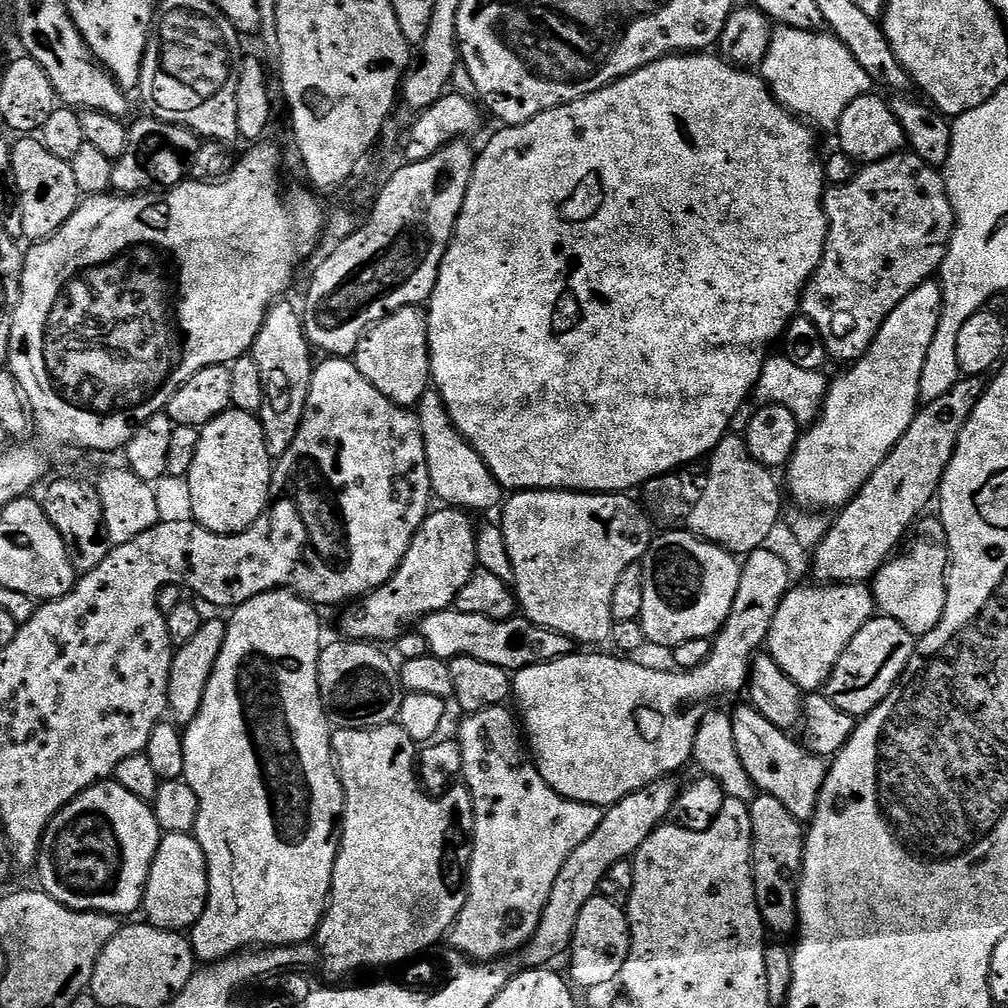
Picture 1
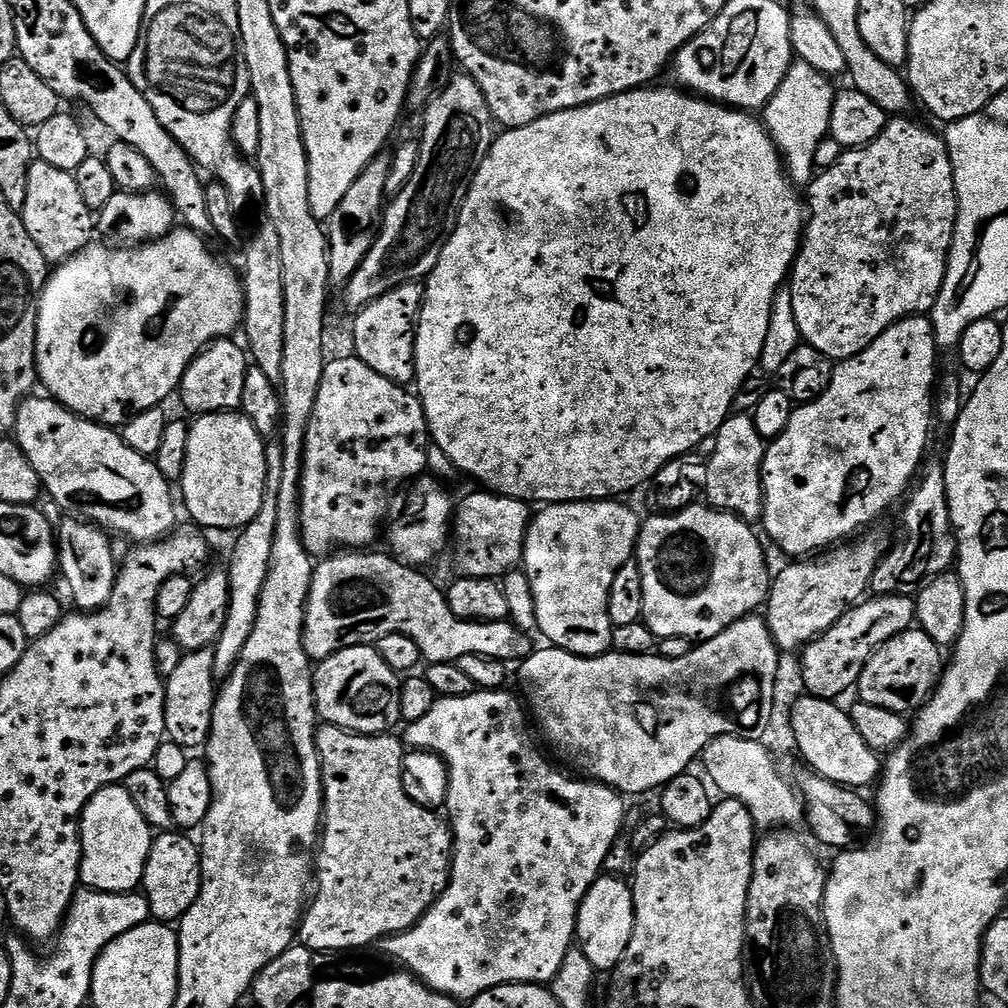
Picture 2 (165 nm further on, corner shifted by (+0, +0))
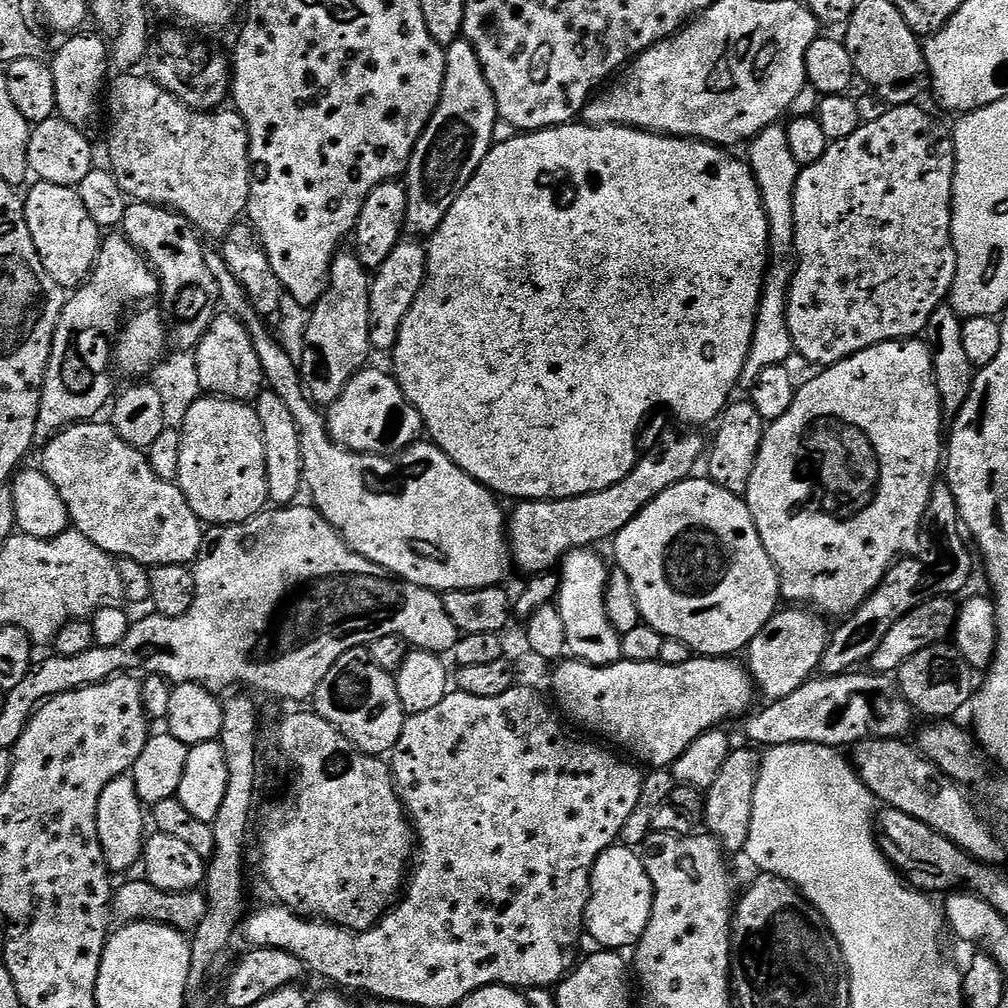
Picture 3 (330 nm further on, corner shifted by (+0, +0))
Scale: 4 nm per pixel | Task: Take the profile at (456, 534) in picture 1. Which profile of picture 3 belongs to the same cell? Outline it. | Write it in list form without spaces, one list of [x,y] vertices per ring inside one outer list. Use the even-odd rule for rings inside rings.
[[[684,430],[681,436],[672,436],[664,445],[660,452],[653,456],[641,455],[636,461],[634,470],[622,482],[610,486],[606,490],[598,490],[590,494],[582,494],[574,498],[565,500],[526,500],[515,505],[516,509],[510,512],[506,520],[506,539],[508,541],[508,550],[510,560],[513,565],[516,564],[527,574],[551,573],[563,561],[569,552],[577,552],[579,548],[591,549],[593,546],[600,546],[603,540],[611,541],[626,526],[626,522],[634,522],[634,518],[658,494],[670,490],[678,482],[689,479],[696,468],[696,463],[701,463],[702,457],[706,452],[706,440],[699,436],[699,431]]]

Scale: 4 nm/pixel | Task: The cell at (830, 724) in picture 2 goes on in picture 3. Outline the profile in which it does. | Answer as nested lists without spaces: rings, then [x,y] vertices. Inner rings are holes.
[[[903,739],[864,740],[855,745],[854,767],[860,781],[881,805],[897,808],[902,814],[910,814],[910,818],[918,818],[918,822],[926,822],[981,864],[999,865],[1004,848],[999,838],[988,829],[987,822],[980,820],[971,802],[964,797],[965,789],[938,770],[938,766],[931,764],[911,743],[904,743],[908,742]]]

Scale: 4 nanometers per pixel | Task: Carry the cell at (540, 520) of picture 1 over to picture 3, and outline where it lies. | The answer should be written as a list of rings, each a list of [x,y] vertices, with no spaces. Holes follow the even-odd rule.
[[[579,548],[577,552],[569,552],[564,557],[558,568],[559,591],[554,603],[566,626],[568,652],[577,660],[604,668],[621,660],[622,646],[620,636],[614,626],[610,626],[610,618],[606,618],[604,591],[610,568],[609,565],[604,565],[603,558],[596,552],[599,551]]]

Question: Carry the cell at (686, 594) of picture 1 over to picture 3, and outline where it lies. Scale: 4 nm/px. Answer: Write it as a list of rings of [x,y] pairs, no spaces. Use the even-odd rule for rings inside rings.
[[[689,478],[670,486],[670,490],[658,494],[654,502],[647,504],[634,518],[634,522],[626,522],[626,526],[614,538],[615,563],[622,570],[626,570],[626,578],[630,578],[630,586],[634,586],[634,598],[638,598],[638,610],[643,623],[658,630],[669,640],[682,642],[687,648],[692,649],[696,656],[732,658],[737,655],[735,652],[743,653],[747,649],[748,644],[758,634],[758,630],[762,630],[762,626],[766,626],[766,622],[770,622],[770,618],[781,607],[780,576],[776,572],[770,554],[766,554],[766,546],[762,546],[762,538],[754,526],[754,518],[748,509],[747,499],[744,496],[730,494],[730,490],[722,490],[722,486],[718,486],[713,480],[696,479]]]

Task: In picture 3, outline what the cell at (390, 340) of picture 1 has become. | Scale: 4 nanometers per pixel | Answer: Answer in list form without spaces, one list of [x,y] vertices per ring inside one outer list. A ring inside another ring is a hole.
[[[412,238],[401,239],[394,250],[390,250],[390,258],[382,262],[382,266],[375,269],[370,280],[368,293],[370,294],[370,342],[378,353],[391,353],[400,337],[400,327],[410,310],[414,306],[416,295],[422,290],[424,277],[428,274],[428,250],[423,243]]]

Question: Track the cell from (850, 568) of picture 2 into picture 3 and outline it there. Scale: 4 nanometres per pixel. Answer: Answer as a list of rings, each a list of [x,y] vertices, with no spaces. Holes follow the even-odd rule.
[[[800,606],[786,608],[775,612],[770,622],[766,622],[762,630],[758,630],[758,634],[746,649],[748,674],[752,677],[759,695],[761,692],[768,702],[794,694],[794,690],[813,679],[822,662],[822,654],[826,650],[830,635],[830,628],[823,624],[825,621],[815,611],[805,610]]]

